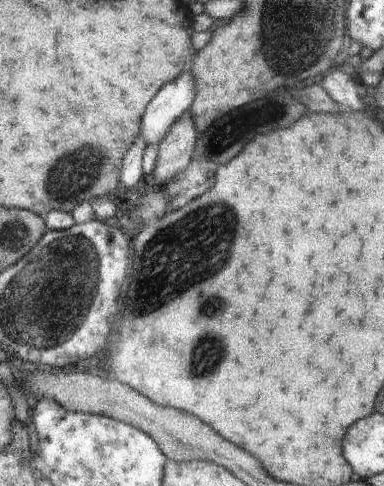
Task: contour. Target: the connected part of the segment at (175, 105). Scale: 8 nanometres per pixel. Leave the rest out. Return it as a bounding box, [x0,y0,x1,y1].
[140,68,196,145]

